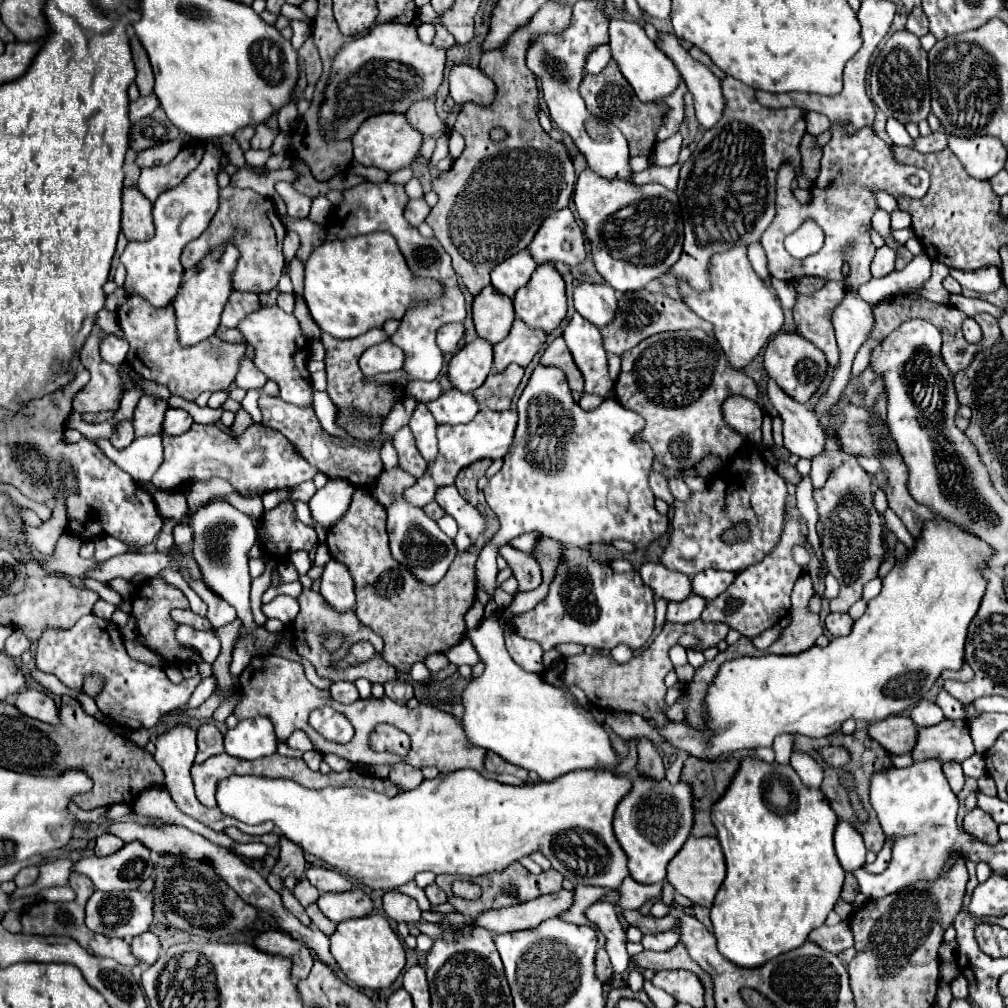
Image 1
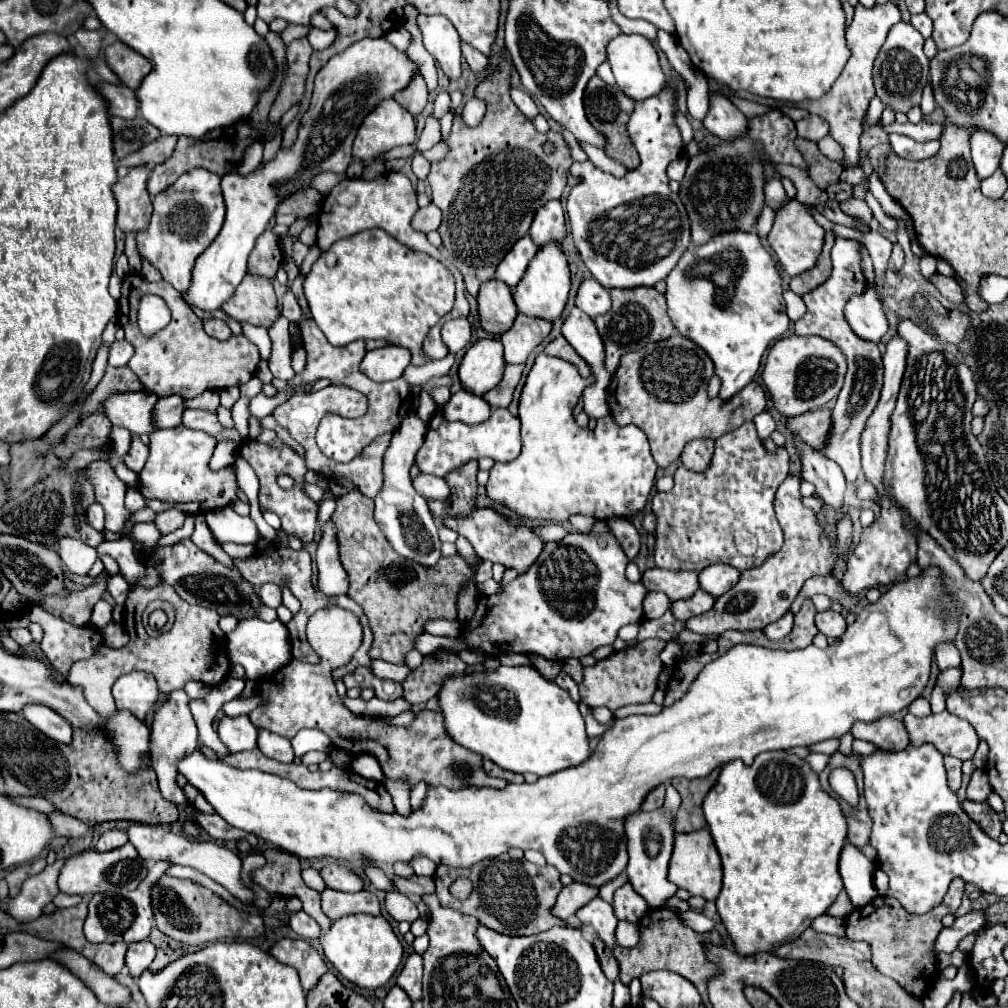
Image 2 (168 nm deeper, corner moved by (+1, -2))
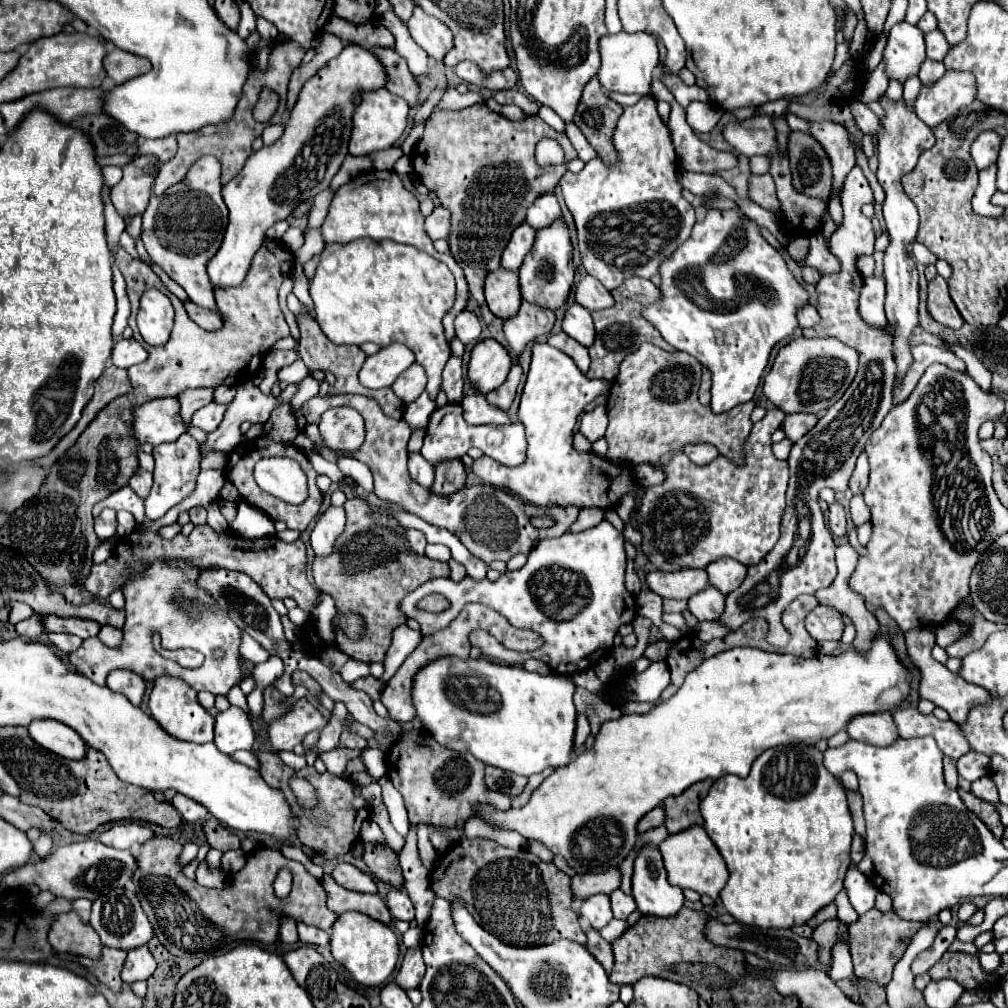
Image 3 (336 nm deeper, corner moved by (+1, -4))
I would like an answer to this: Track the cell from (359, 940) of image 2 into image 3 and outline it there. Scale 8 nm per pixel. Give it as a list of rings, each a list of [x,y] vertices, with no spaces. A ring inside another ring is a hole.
[[[345,912],[331,928],[331,954],[341,966],[345,966],[353,974],[359,984],[379,986],[395,970],[399,958],[399,942],[395,932],[375,918],[361,912]]]

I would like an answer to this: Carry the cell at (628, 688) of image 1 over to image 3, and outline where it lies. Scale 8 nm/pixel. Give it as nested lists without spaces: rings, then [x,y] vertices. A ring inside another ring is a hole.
[[[707,586],[705,590],[689,598],[689,610],[697,620],[713,622],[723,614],[723,608],[725,608],[725,596],[713,586]]]

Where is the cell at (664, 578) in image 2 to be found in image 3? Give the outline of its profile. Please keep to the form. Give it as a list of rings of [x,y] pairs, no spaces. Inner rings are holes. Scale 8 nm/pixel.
[[[653,570],[647,574],[647,584],[661,598],[689,600],[693,594],[701,592],[709,584],[709,580],[705,570],[679,570],[679,572]]]

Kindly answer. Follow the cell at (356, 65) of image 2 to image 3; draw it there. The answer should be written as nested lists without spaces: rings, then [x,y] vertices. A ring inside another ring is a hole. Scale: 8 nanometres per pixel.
[[[353,44],[345,46],[337,58],[329,60],[321,70],[317,70],[315,76],[311,76],[303,84],[297,104],[291,108],[289,118],[285,122],[283,136],[277,142],[273,142],[271,146],[263,146],[261,150],[253,152],[249,156],[249,160],[245,162],[245,168],[241,170],[241,174],[223,186],[223,200],[229,208],[229,226],[227,226],[219,252],[213,256],[213,260],[207,266],[207,272],[209,272],[209,278],[213,284],[217,284],[217,286],[241,284],[251,266],[255,252],[259,250],[259,246],[265,238],[265,232],[277,220],[285,220],[295,210],[297,204],[317,196],[321,190],[325,190],[329,186],[331,178],[337,174],[345,156],[349,154],[347,142],[351,136],[351,114],[359,102],[359,94],[365,90],[377,90],[383,86],[385,86],[385,70],[383,70],[381,62],[375,58],[375,54],[371,50],[363,50]]]

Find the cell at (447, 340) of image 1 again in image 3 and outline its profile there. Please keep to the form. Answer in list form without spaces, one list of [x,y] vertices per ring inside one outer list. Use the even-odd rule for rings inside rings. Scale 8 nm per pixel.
[[[463,310],[457,318],[455,318],[455,332],[457,332],[457,338],[463,342],[463,344],[469,344],[473,340],[479,340],[479,334],[481,334],[481,322],[479,318],[469,312],[469,310]]]

